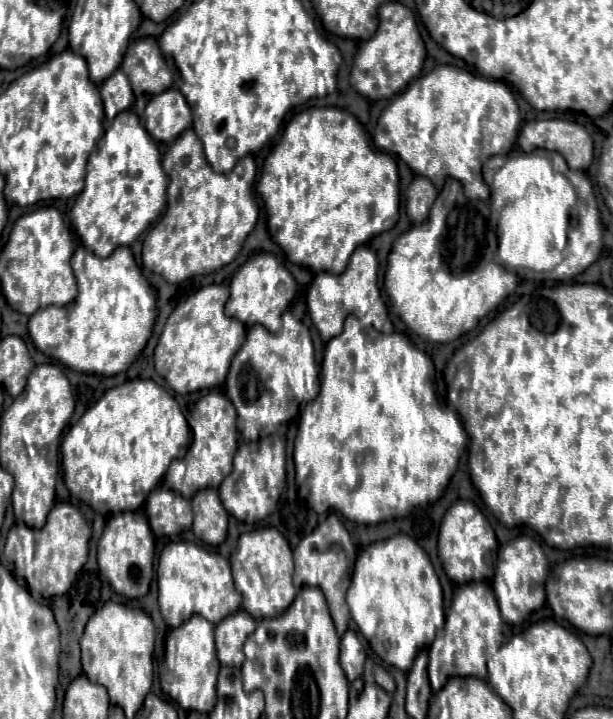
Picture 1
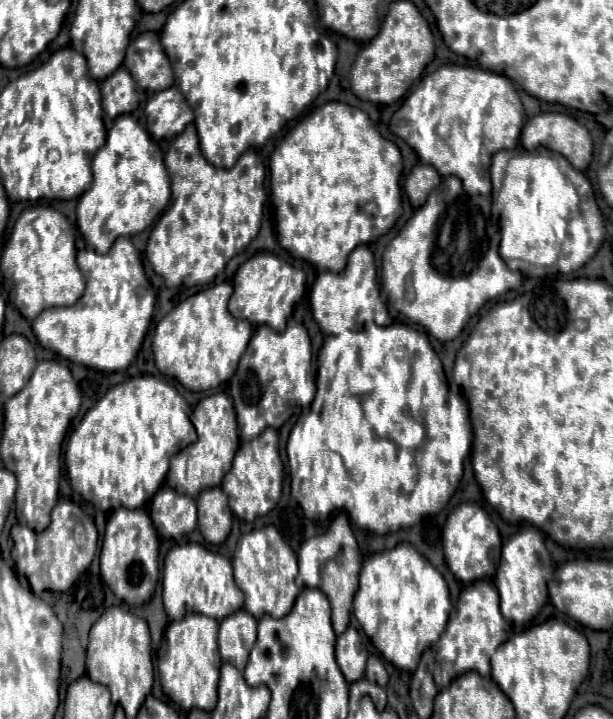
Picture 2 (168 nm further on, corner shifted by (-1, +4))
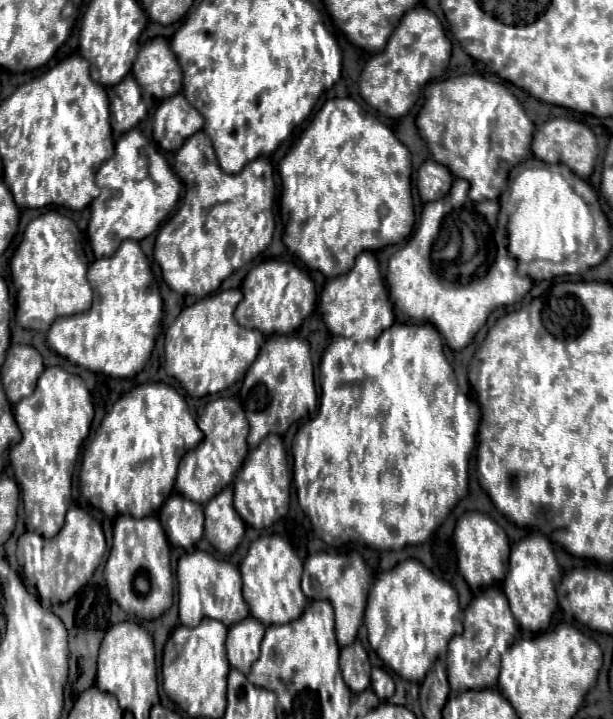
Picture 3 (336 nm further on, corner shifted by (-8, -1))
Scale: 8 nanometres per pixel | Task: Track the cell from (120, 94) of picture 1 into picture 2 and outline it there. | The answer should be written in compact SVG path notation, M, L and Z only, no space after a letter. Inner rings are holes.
M120 66L116 74L108 76L102 84L102 108L110 118L116 118L120 114L130 114L138 108L138 96L136 96L136 86L134 78Z

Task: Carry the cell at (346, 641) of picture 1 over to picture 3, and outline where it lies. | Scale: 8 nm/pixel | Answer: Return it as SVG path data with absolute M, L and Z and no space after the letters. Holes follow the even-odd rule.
M355 639L355 643L341 649L339 665L341 665L341 673L343 673L345 683L351 687L353 693L361 693L369 687L371 665L369 665L367 653L365 653L359 639Z

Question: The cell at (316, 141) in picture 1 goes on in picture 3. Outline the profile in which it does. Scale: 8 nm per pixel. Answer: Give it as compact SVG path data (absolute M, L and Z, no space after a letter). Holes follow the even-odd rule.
M331 99L331 101L327 101L323 105L323 109L313 117L313 121L309 123L309 127L303 131L303 135L295 143L295 147L281 159L281 163L279 163L279 175L281 175L281 185L283 185L281 211L287 215L283 243L307 267L321 271L325 277L345 275L347 271L351 271L351 267L355 263L355 257L361 251L377 251L377 249L383 249L387 245L395 245L395 243L403 241L411 233L411 229L413 229L415 213L413 213L413 199L411 199L411 155L409 155L407 147L395 137L395 133L389 127L385 127L377 117L365 113L353 99Z

